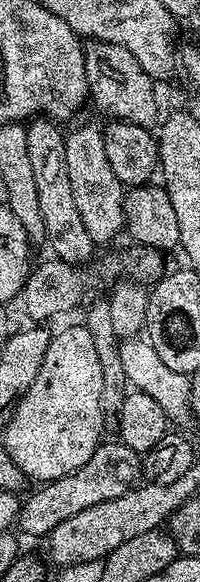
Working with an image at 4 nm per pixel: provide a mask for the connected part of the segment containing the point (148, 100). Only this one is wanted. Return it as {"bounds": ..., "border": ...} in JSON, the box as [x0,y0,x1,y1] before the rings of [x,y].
{"bounds":[84,41,158,128],"border":[[[87,41],[84,46],[84,70],[90,85],[89,101],[110,120],[127,122],[147,128],[158,118],[158,98],[154,95],[155,79],[140,68],[140,60],[120,44]]]}

